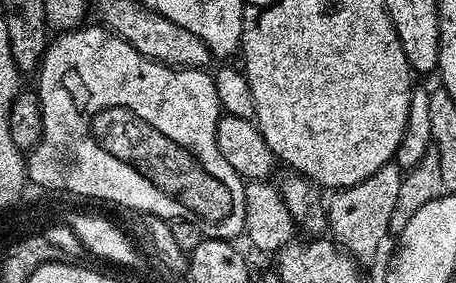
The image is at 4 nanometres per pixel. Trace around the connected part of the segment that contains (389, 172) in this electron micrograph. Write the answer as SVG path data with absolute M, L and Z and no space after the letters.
M388 164L377 168L373 176L365 176L361 184L346 186L344 190L336 190L330 195L327 206L327 225L330 237L352 258L362 260L362 258L373 257L382 248L383 241L389 238L389 219L393 216L393 207L397 205L397 195L401 192L403 175L404 171L398 165Z

